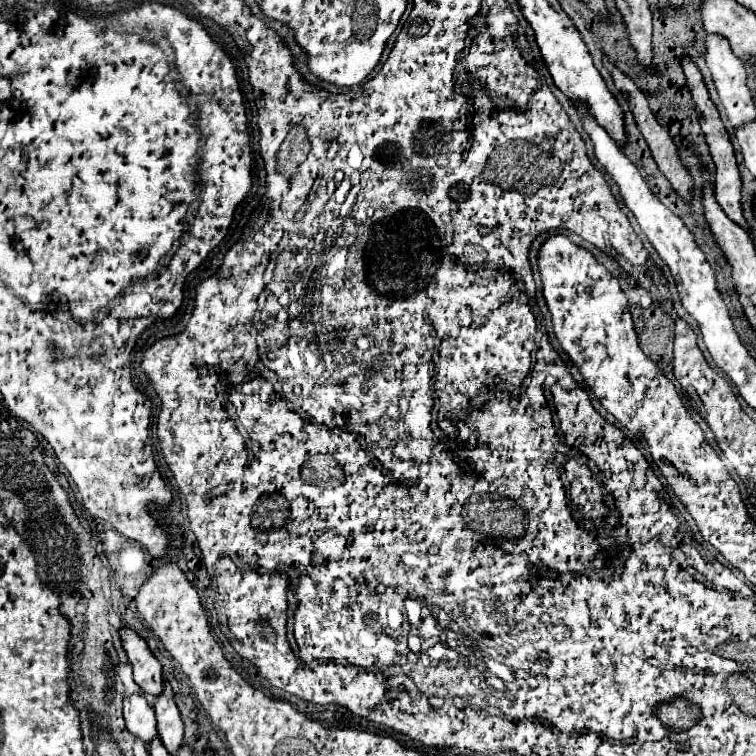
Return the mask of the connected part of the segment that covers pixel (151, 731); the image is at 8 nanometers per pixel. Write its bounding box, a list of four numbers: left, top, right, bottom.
[123,694,157,746]

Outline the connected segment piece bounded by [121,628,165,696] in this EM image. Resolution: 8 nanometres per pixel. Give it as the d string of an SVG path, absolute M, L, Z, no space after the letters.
M123 628L121 630L121 642L123 642L127 658L133 666L137 686L143 690L143 694L159 696L159 692L163 692L163 686L165 686L163 674L161 674L161 664L151 654L145 640L139 638L133 630Z

